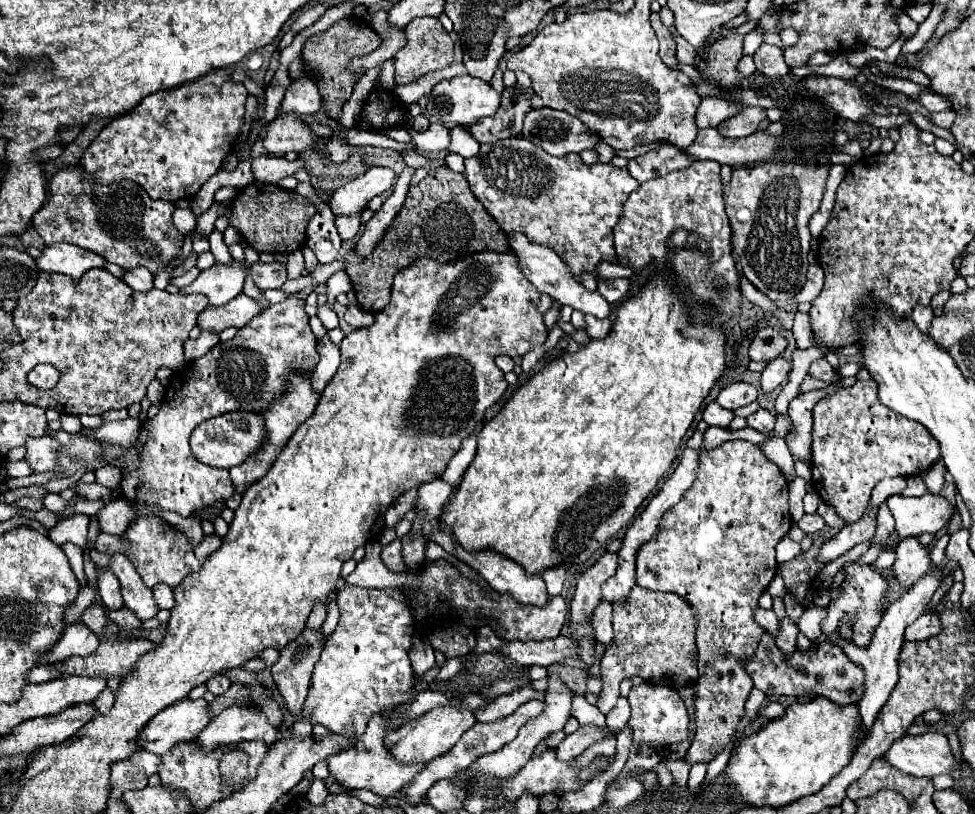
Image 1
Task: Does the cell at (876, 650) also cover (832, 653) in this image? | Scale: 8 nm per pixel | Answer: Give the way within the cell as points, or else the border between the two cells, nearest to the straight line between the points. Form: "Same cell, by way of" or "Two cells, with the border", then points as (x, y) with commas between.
Two cells, with the border (839, 642), (840, 648), (846, 653), (846, 656), (852, 662), (863, 666), (865, 672), (864, 695), (857, 705)

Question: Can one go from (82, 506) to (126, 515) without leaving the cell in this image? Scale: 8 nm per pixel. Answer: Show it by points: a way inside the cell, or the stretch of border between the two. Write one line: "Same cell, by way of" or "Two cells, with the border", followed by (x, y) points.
Two cells, with the border (97, 515), (97, 511), (100, 511), (107, 504)

